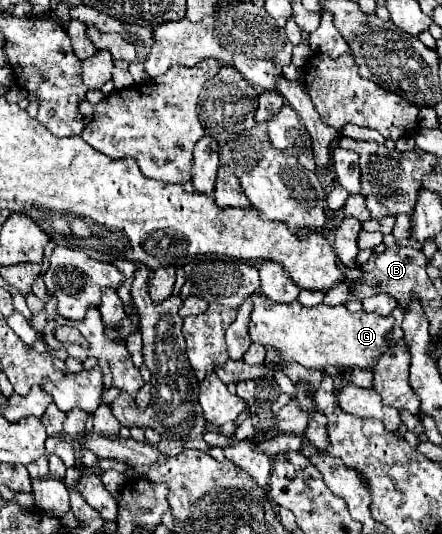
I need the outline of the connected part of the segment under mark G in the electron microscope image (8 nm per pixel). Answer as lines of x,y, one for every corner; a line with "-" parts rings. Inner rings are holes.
257,290
253,294
253,312
249,322
249,336
253,342
263,346
275,346
281,352
281,360
297,362
305,368
323,370
325,366
343,368
363,368
373,370
379,356
389,350
387,340
393,324
393,316
377,316
369,312
349,312
343,304
339,306
301,306
297,300
293,304
273,304
265,300

